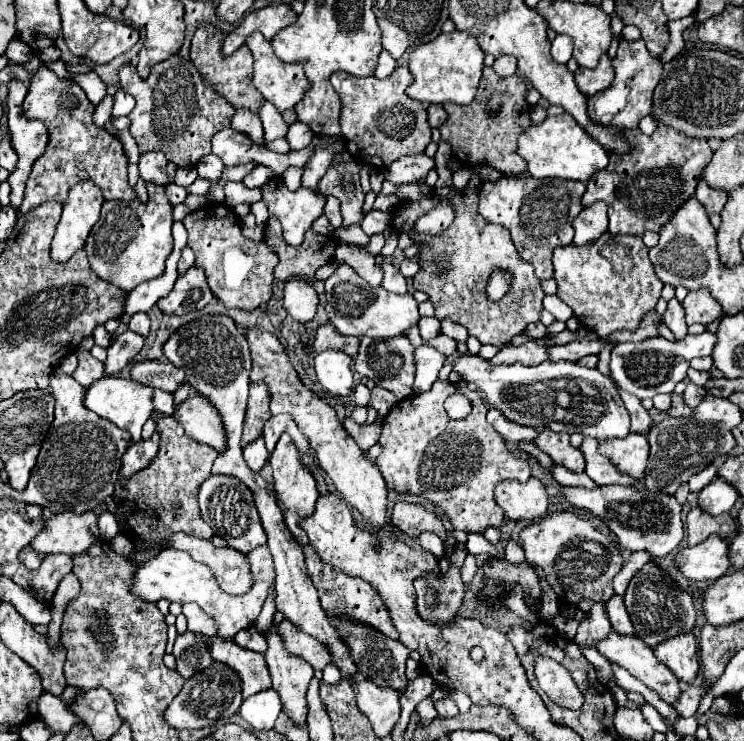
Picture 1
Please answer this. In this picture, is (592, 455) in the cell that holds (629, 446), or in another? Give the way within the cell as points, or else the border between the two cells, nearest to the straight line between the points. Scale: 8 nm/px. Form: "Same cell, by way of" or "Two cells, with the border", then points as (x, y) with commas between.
Two cells, with the border (599, 441), (598, 449), (600, 453), (609, 458), (619, 470), (625, 471), (625, 474), (629, 474), (629, 476), (636, 478), (639, 482)

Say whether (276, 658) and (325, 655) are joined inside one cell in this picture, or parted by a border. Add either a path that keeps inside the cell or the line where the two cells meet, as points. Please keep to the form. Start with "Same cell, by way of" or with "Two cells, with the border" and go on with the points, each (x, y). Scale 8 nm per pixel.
Two cells, with the border (278, 625), (278, 632), (286, 649), (291, 654), (304, 658), (311, 664), (314, 670)

